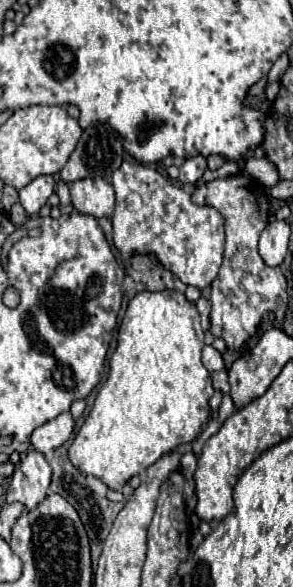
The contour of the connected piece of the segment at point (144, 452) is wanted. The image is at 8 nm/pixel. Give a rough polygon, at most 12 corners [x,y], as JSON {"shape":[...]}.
{"shape":[[137,293],[69,459],[121,489],[209,421],[203,329]]}

